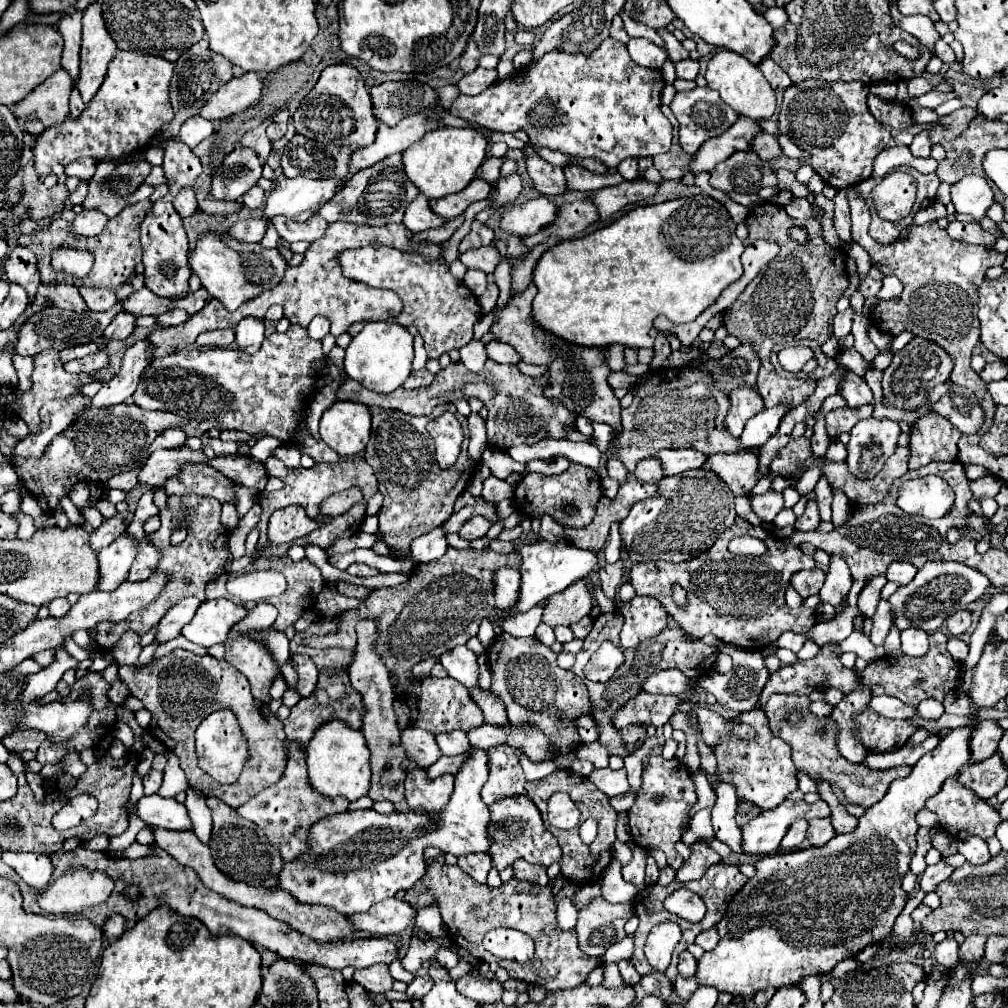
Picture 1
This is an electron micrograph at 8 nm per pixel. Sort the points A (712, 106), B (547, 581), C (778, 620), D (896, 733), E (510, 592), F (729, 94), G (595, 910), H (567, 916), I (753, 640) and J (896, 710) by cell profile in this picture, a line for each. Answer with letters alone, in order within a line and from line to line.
A
B
C I
D
E
F
G
H
J

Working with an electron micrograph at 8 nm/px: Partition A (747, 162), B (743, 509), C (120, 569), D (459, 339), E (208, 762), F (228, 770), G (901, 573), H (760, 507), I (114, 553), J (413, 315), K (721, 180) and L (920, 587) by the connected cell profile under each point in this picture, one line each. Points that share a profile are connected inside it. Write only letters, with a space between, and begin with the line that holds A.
A K
B
C I
D J
E F
G
H
L

